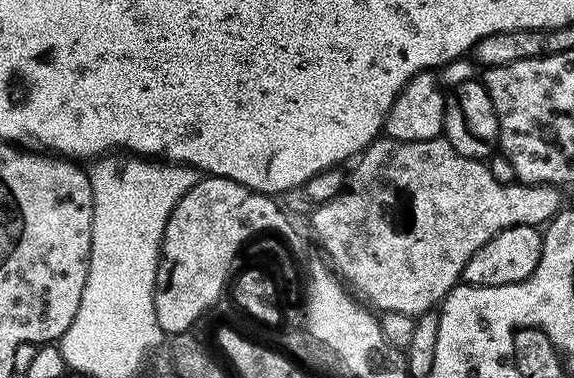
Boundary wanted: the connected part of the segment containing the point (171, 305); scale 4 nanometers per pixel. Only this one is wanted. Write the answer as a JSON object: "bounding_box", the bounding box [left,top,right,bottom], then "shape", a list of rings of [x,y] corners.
{"bounding_box":[153,176,287,335],"shape":[[[202,176],[179,199],[175,211],[171,211],[171,219],[167,219],[167,227],[161,240],[161,256],[157,262],[157,281],[153,292],[153,306],[157,322],[162,334],[176,335],[186,330],[189,322],[200,314],[213,297],[217,297],[217,289],[221,289],[221,277],[225,277],[225,265],[229,265],[229,257],[233,257],[233,249],[237,249],[237,241],[245,237],[245,233],[253,233],[253,229],[279,229],[284,225],[287,213],[284,208],[273,208],[264,197],[256,197],[246,193],[245,189],[227,182],[219,182],[216,177]]]}

